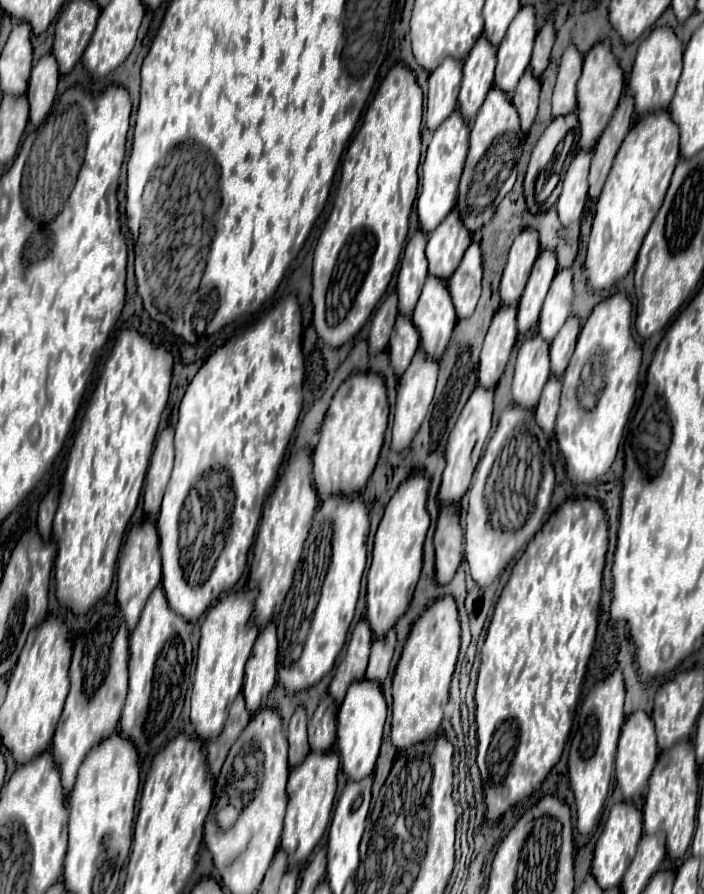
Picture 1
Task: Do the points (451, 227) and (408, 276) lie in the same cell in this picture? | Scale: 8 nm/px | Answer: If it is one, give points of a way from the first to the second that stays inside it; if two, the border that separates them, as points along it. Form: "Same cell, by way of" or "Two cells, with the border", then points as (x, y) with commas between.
Two cells, with the border (428, 236), (426, 256), (428, 259), (428, 270), (430, 274)

